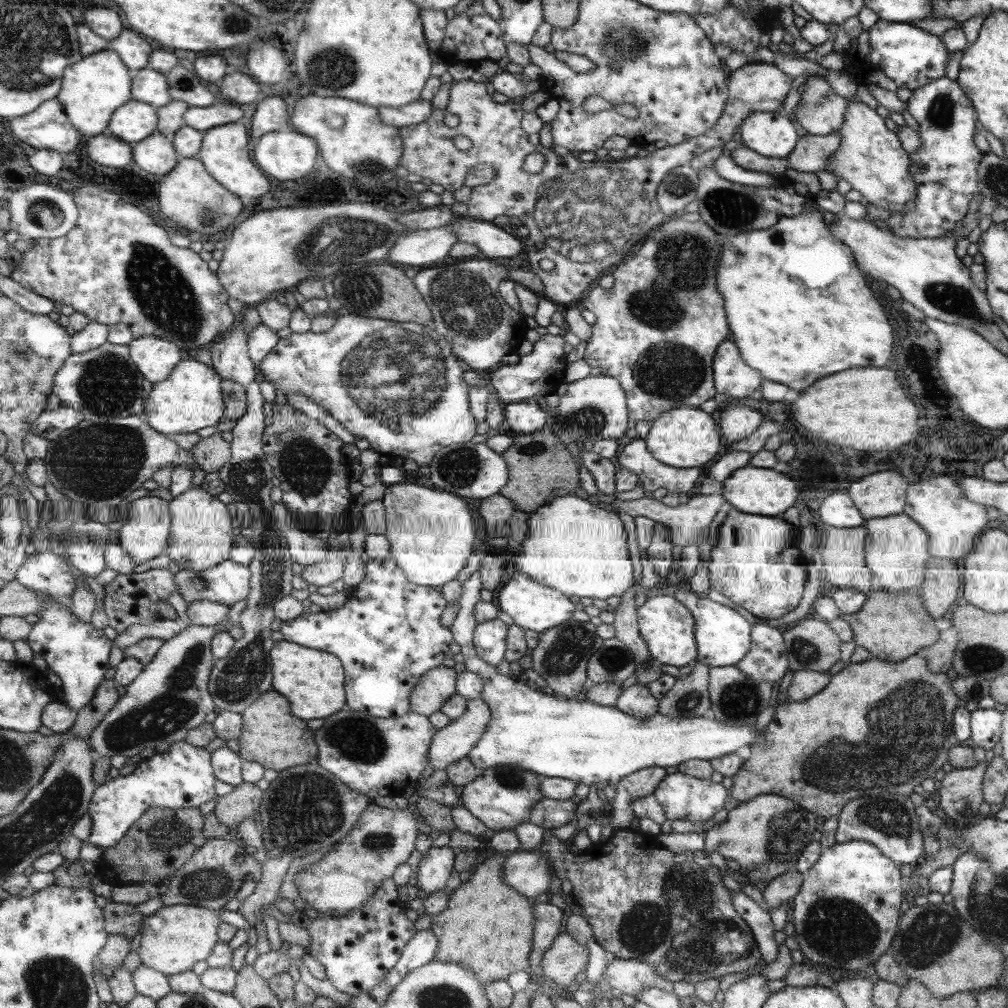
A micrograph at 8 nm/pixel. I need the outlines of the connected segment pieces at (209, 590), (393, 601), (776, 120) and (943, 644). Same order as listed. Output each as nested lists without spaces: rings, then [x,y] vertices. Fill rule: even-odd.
[[[227,560],[203,572],[179,571],[175,580],[187,604],[198,600],[212,600],[227,606],[246,600],[250,592],[248,566]]]
[[[393,560],[369,562],[364,570],[363,580],[351,590],[351,598],[357,600],[359,606],[341,606],[331,612],[321,611],[321,614],[301,612],[291,620],[282,621],[279,632],[287,642],[338,657],[344,670],[344,704],[347,704],[347,708],[377,718],[399,718],[410,711],[410,690],[430,668],[441,664],[449,644],[454,641],[450,630],[439,624],[439,616],[445,608],[445,597],[433,587],[407,581]]]
[[[777,111],[747,115],[739,127],[741,144],[765,158],[786,158],[798,142],[790,119]]]
[[[951,626],[939,631],[935,644],[920,648],[919,654],[925,659],[926,669],[933,674],[949,670],[958,640],[958,632]]]

